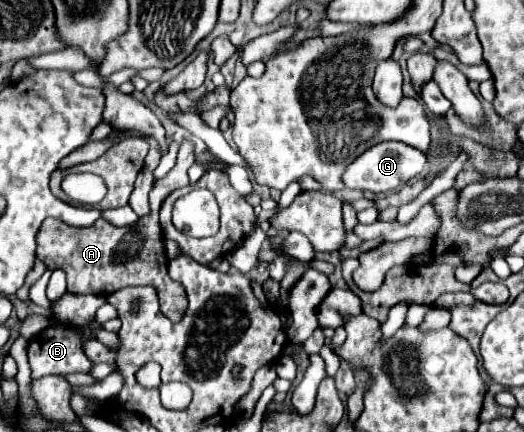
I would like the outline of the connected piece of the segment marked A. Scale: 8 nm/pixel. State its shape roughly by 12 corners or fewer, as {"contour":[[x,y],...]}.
{"contour":[[194,144],[150,190],[136,226],[46,218],[36,256],[70,294],[178,288],[158,212],[188,186]]}

